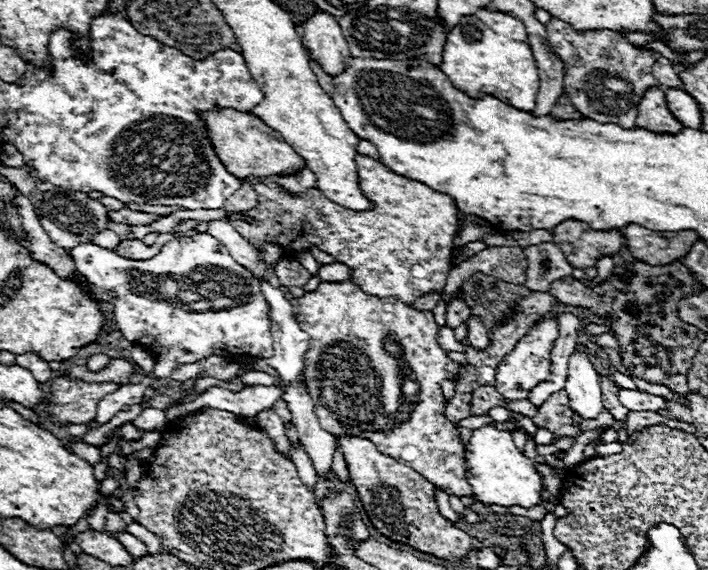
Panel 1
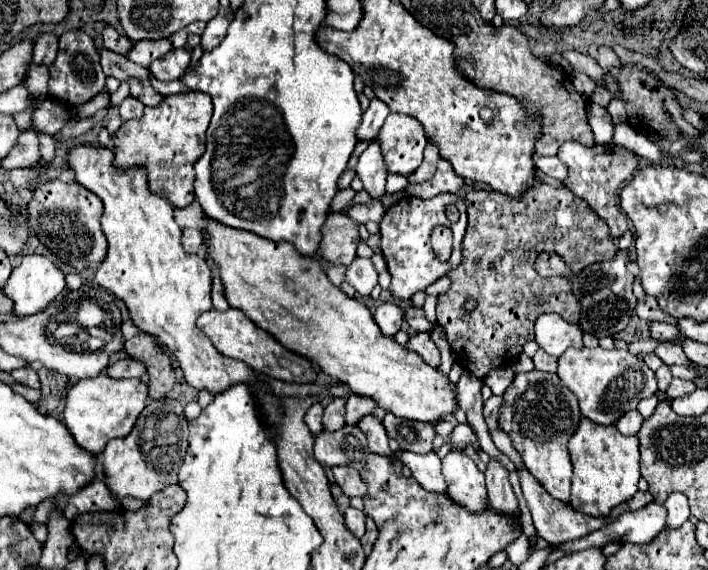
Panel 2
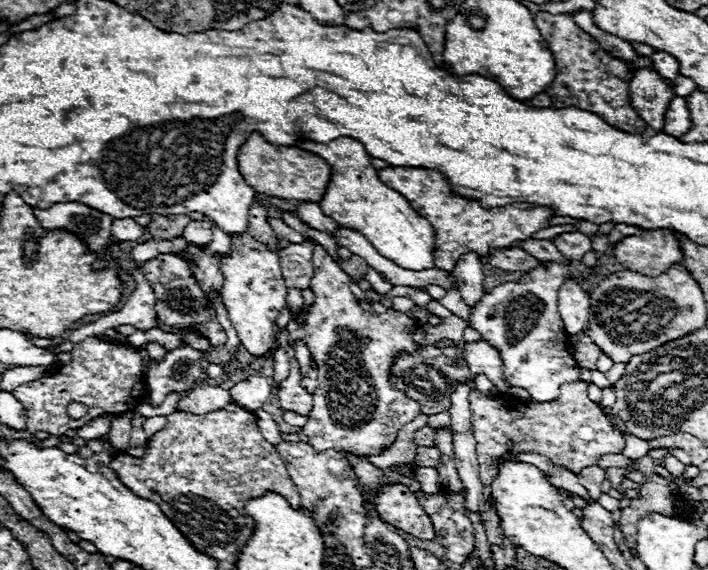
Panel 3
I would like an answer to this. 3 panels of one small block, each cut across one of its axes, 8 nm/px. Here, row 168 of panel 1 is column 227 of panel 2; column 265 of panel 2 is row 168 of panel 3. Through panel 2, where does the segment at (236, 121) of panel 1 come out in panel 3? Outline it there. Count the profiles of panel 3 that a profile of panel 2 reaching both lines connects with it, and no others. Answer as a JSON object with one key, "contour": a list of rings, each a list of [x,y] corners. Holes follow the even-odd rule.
{"contour":[[[252,132],[248,140],[238,150],[238,168],[248,186],[256,192],[266,196],[278,196],[284,200],[300,200],[300,202],[320,202],[328,180],[330,180],[330,166],[316,154],[294,148],[294,146],[276,146],[266,142]]]}

